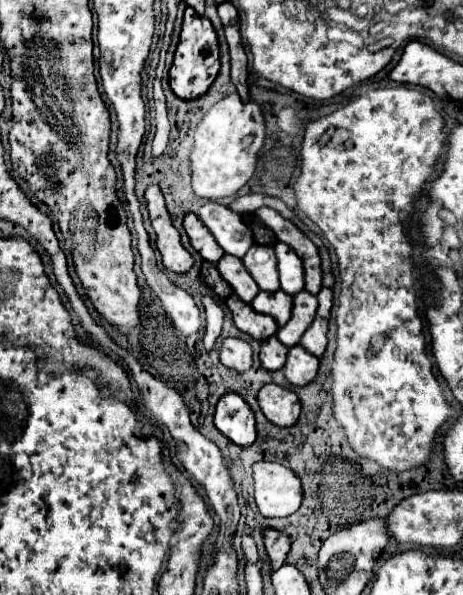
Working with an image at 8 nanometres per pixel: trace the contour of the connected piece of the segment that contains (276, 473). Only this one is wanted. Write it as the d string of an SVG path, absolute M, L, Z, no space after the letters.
M253 463L255 503L263 517L289 517L301 505L301 481L281 463Z

